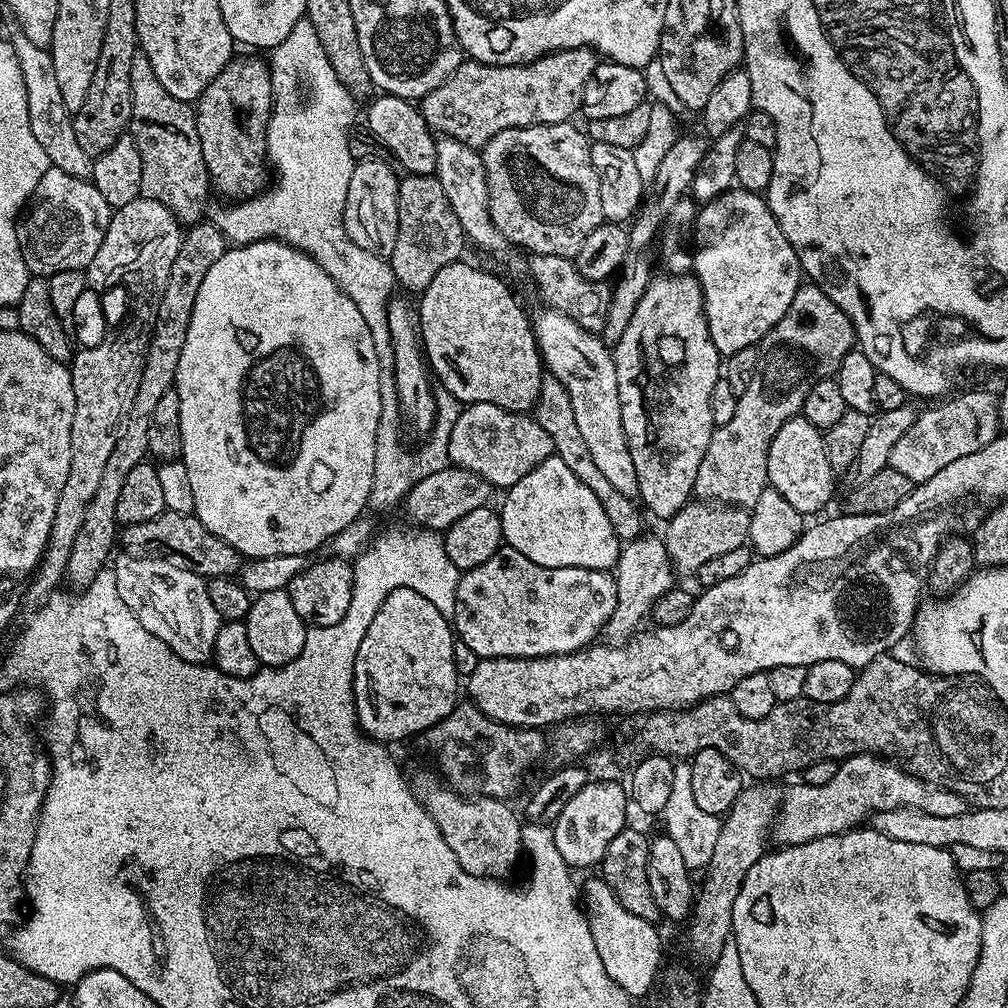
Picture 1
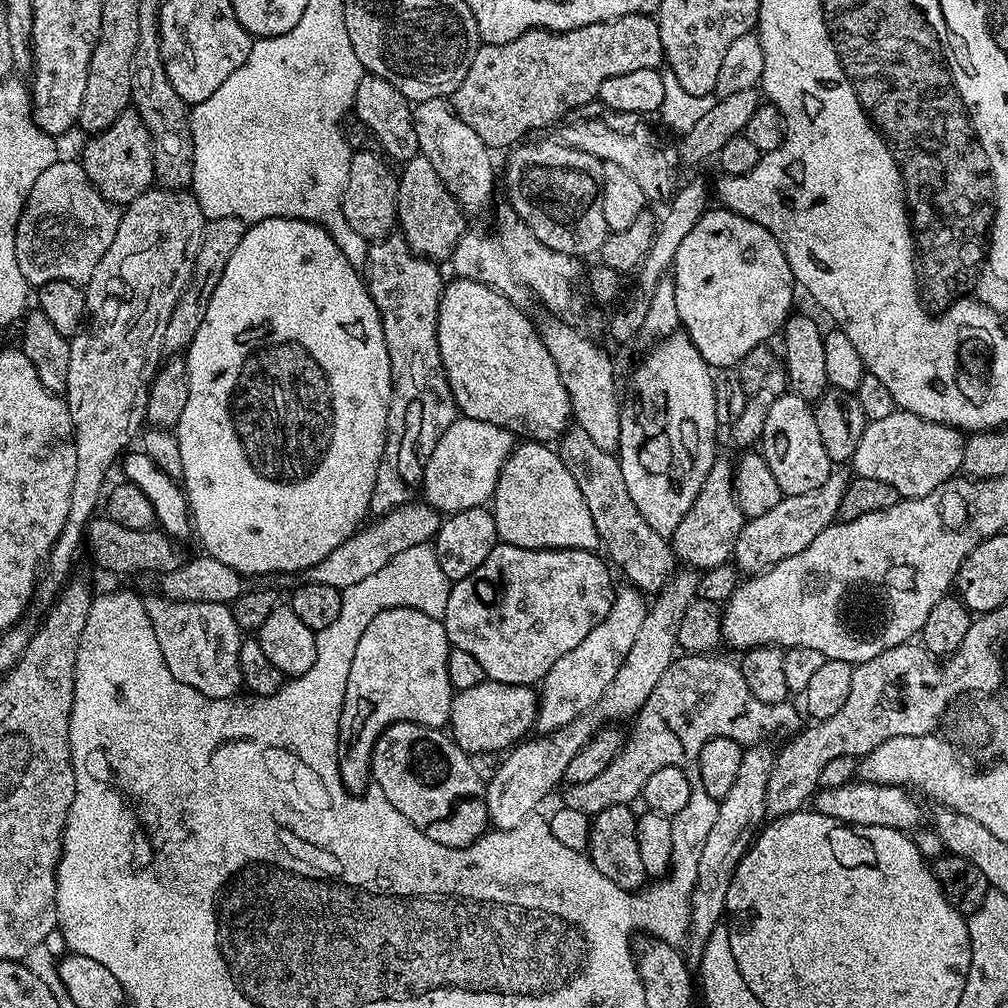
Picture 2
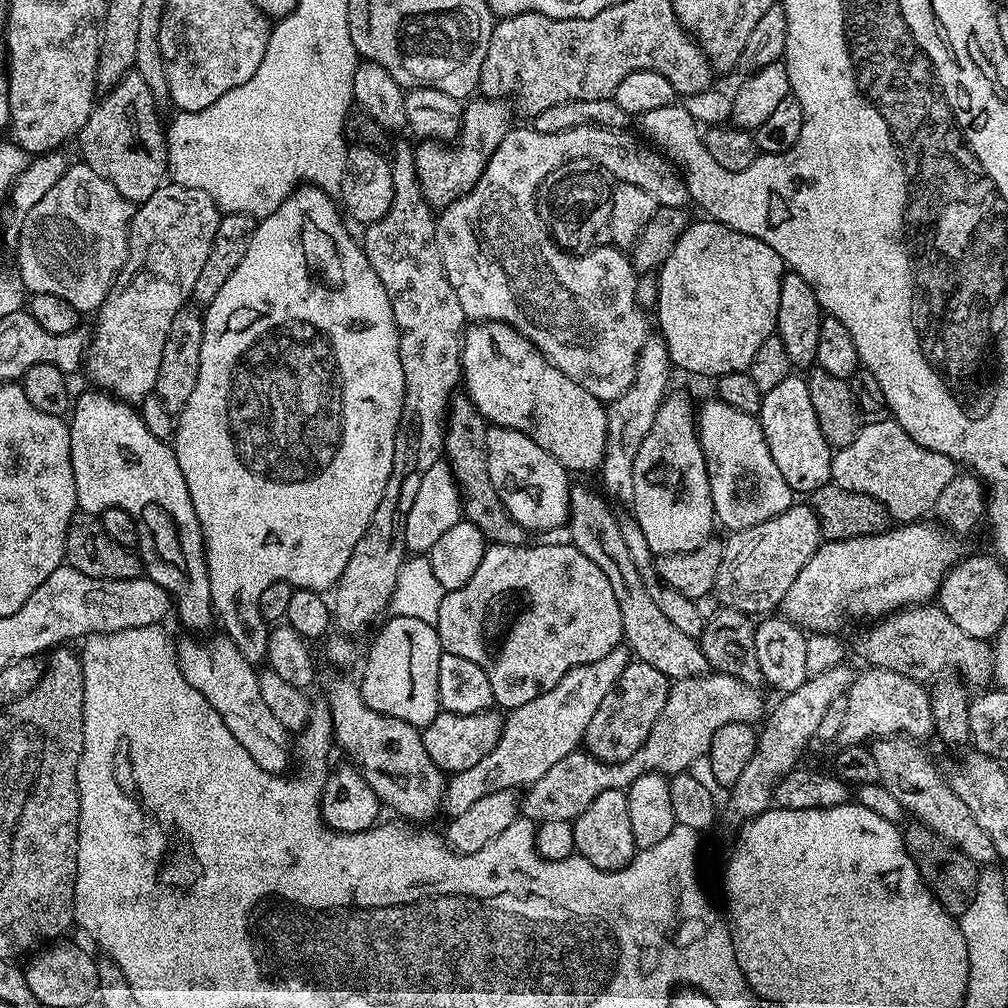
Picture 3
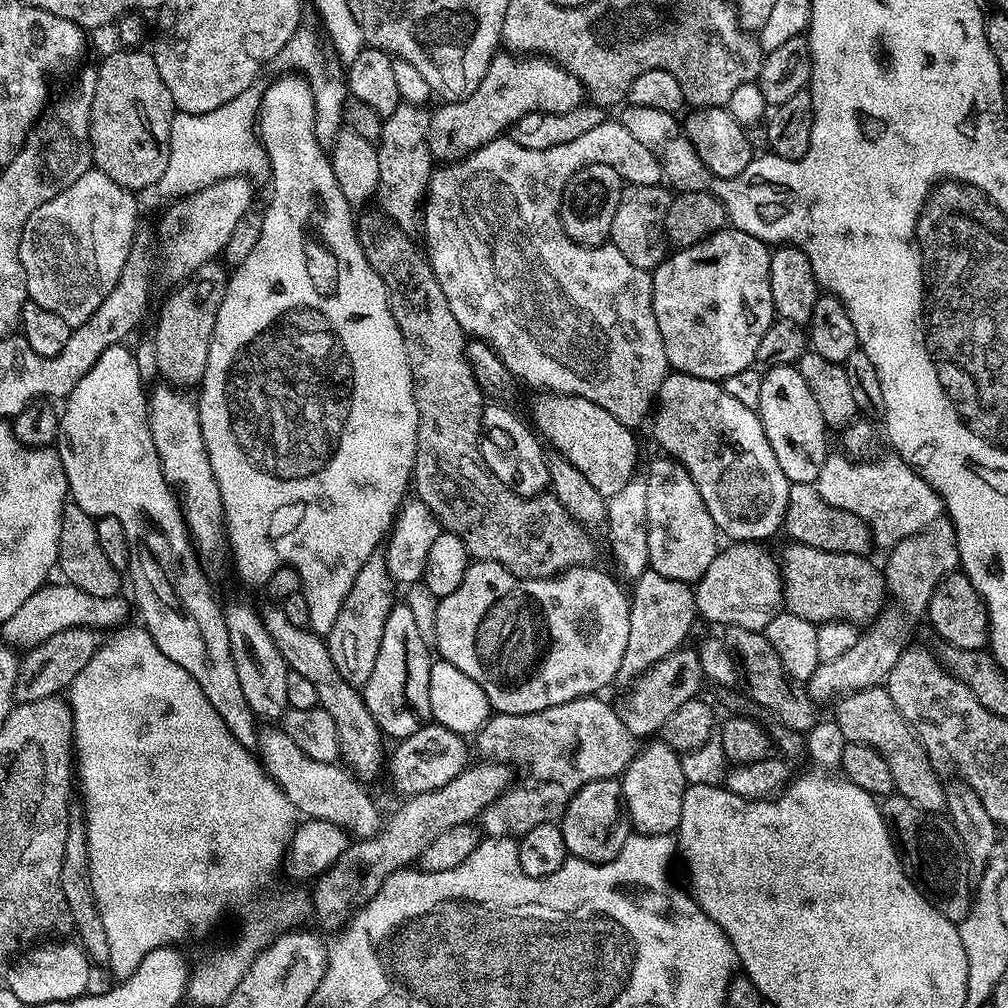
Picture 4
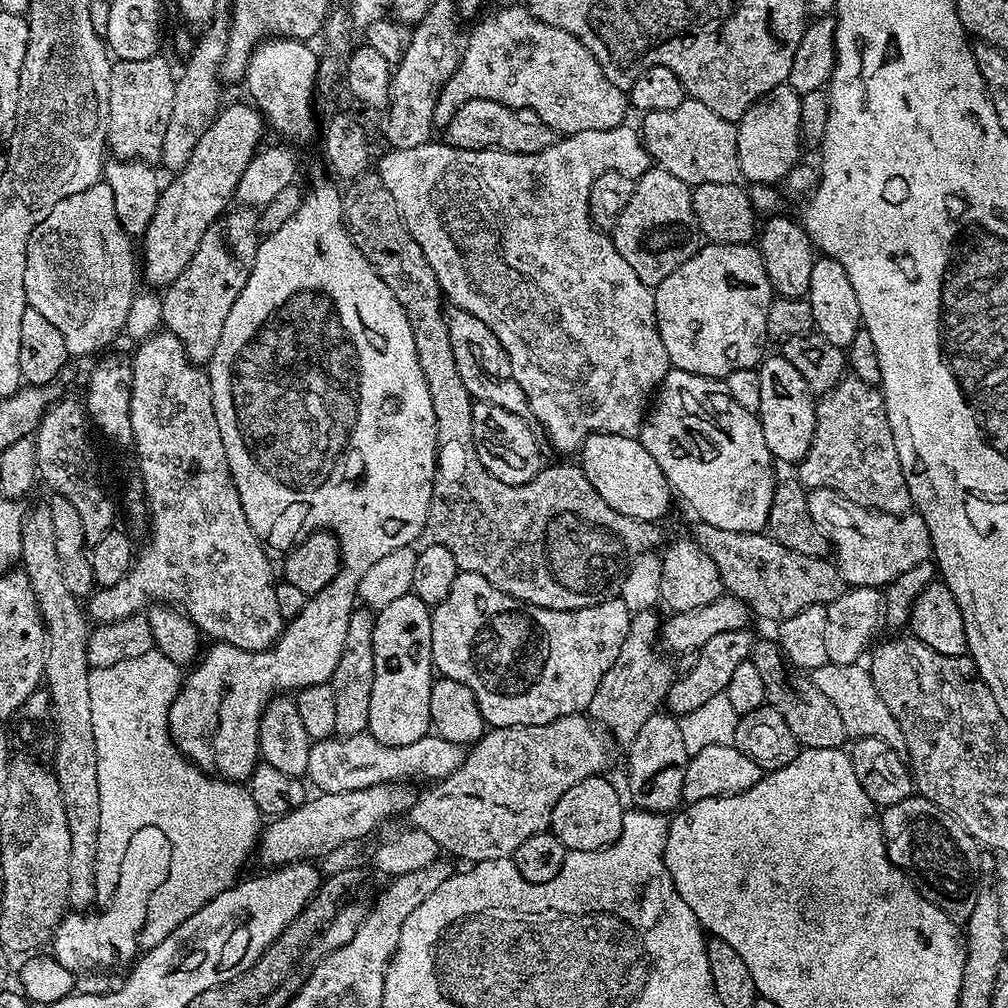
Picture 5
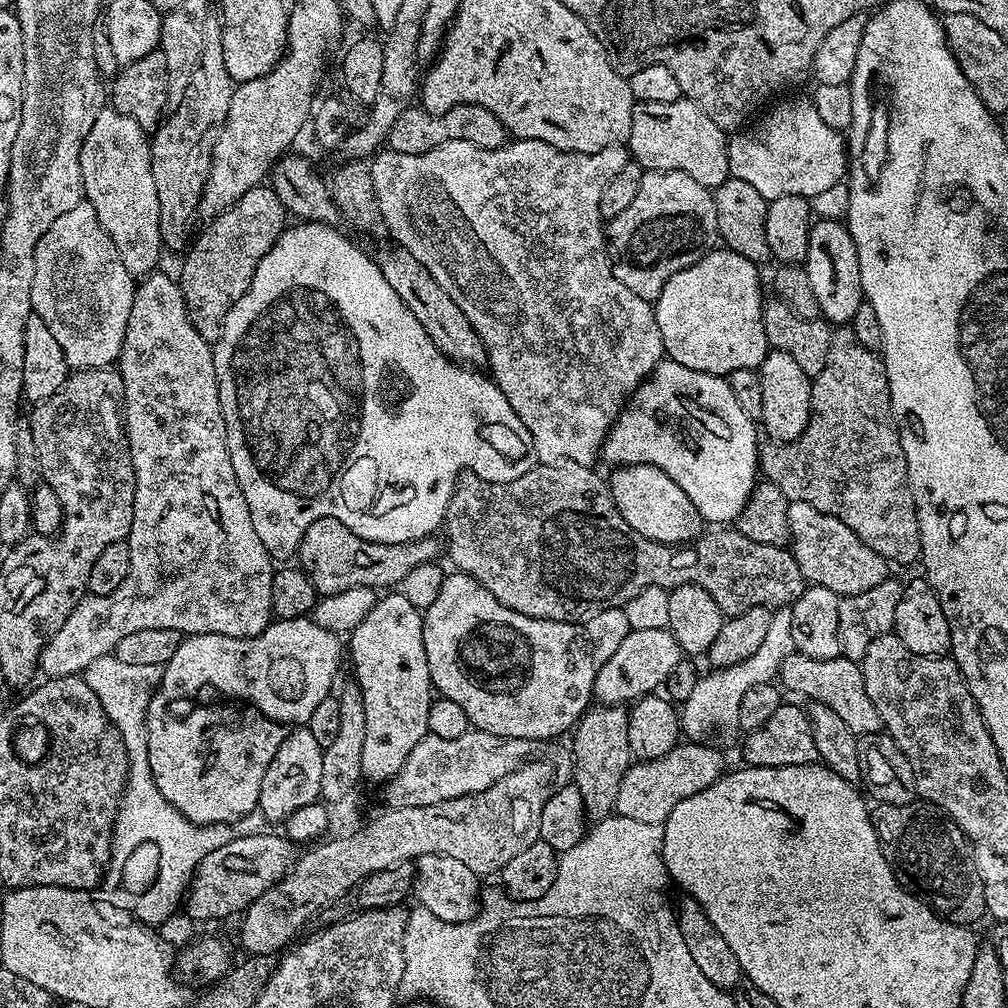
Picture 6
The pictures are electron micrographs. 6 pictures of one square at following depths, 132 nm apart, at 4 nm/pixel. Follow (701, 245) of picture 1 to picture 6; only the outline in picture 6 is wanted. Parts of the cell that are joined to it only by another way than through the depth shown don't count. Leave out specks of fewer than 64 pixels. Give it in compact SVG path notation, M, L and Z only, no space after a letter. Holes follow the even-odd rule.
M723 246L707 252L702 259L694 262L694 266L678 270L678 274L674 274L674 278L670 278L666 286L662 286L662 294L654 301L658 330L662 330L667 359L682 366L690 366L690 370L725 378L734 370L759 369L770 351L762 322L766 296L765 293L760 293L760 272L761 269L754 262Z

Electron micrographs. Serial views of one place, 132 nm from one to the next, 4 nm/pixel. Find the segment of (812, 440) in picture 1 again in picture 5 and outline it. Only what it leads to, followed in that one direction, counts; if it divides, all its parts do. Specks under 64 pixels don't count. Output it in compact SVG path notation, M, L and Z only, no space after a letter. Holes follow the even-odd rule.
M783 354L769 355L761 359L758 365L760 385L762 386L762 402L760 403L760 425L762 434L766 434L766 446L772 451L777 461L795 465L810 450L810 442L814 438L816 425L816 400L806 386L806 378L786 362Z

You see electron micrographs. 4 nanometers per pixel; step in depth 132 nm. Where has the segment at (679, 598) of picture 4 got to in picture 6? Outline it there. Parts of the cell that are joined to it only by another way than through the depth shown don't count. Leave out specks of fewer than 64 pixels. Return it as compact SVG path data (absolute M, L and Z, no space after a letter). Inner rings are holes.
M592 706L581 716L572 740L571 783L580 792L584 814L589 821L605 820L613 815L618 802L618 786L626 778L626 770L634 762L628 741L628 708L624 706Z

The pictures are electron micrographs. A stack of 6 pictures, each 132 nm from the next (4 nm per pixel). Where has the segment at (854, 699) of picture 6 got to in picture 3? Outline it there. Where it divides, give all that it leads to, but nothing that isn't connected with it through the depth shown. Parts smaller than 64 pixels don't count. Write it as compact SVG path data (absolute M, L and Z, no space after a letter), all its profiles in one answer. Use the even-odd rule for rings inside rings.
M907 735L885 736L871 741L870 747L874 754L874 762L878 765L880 784L909 813L912 812L917 821L938 833L943 840L949 840L966 858L970 858L977 866L988 866L997 859L994 842L990 842L990 834L978 826L974 814L970 814L970 806L958 798L951 783L938 769L932 765L932 760L924 756L915 739Z

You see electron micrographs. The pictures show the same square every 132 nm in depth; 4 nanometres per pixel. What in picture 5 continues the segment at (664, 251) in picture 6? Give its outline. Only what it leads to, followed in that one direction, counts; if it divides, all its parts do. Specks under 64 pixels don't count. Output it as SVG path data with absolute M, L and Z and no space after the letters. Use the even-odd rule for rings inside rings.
M649 168L644 176L636 180L634 194L630 194L626 210L618 214L610 235L618 254L626 258L627 264L644 284L661 284L702 247L700 223L696 221L692 205L692 188L682 182L682 178L674 178L674 174L665 168Z

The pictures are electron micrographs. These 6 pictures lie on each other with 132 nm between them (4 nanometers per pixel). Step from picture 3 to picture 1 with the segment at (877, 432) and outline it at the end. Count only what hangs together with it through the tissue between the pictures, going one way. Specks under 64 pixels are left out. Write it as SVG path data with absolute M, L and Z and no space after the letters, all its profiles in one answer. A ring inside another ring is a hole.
M963 392L937 403L940 404L937 408L917 415L914 426L894 442L894 450L890 450L888 459L889 468L898 470L898 474L906 474L913 485L921 484L934 478L938 470L950 466L950 462L966 458L966 454L974 454L974 450L982 450L982 446L996 437L1001 429L997 397L988 392Z

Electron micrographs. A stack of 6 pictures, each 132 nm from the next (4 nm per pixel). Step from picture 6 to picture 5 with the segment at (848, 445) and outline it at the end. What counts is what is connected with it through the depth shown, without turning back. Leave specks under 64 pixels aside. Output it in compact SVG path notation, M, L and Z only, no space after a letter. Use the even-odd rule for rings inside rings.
M851 374L816 400L814 438L808 453L799 460L799 468L798 479L805 489L829 488L863 508L888 512L891 516L903 516L912 508L886 414L884 393L877 385L862 382Z

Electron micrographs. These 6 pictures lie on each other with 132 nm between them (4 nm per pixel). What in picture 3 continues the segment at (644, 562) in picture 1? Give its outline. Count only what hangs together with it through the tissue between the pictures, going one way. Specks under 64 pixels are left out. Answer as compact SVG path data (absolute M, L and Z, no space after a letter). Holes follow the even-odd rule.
M619 646L598 662L570 670L554 687L534 698L534 702L526 702L526 706L511 709L503 717L504 729L498 738L498 746L494 746L494 750L490 750L490 754L486 754L478 766L457 772L447 781L443 811L448 811L449 817L457 816L462 814L462 810L470 810L478 798L486 798L486 794L531 786L535 780L542 778L542 774L546 774L546 770L550 770L550 766L562 762L566 754L577 751L583 745L590 718L594 718L602 698L610 694L629 662L629 649Z

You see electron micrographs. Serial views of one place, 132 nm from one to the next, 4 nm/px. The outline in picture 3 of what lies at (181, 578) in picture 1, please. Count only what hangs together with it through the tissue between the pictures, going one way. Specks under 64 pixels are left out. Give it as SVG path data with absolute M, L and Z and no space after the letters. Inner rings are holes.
M217 634L213 640L203 644L200 640L184 640L176 644L176 664L182 670L182 678L194 686L218 710L222 722L226 722L226 730L246 746L246 754L258 762L262 770L273 774L284 774L289 770L290 733L270 714L266 701L262 699L262 690L258 690L258 672L242 654L238 654L238 646L223 634Z

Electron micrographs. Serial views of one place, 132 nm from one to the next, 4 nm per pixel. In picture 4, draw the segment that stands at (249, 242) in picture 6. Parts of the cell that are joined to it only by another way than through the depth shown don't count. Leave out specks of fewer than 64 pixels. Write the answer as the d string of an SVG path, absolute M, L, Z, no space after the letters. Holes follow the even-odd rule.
M220 262L198 266L190 278L173 287L176 289L160 308L154 333L158 373L174 388L192 390L204 380L206 362L210 358L210 338L214 334L218 306L222 306L229 275L229 269Z

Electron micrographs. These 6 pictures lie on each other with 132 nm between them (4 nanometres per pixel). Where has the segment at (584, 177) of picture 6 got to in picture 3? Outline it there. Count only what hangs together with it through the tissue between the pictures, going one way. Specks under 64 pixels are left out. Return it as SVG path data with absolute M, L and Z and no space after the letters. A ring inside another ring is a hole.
M596 124L574 126L573 128L558 130L550 134L542 134L531 126L525 126L525 128L520 128L520 126L513 127L512 131L506 134L506 138L502 138L498 150L494 150L494 154L490 158L482 178L478 178L476 185L465 196L460 196L439 213L436 225L436 241L442 254L446 278L450 278L450 286L454 286L454 294L458 294L458 302L462 306L465 317L472 322L497 320L503 324L509 324L511 328L516 328L550 363L558 366L558 370L562 370L562 374L566 374L566 378L570 378L574 382L578 382L578 386L590 390L590 394L594 394L594 398L598 398L601 402L617 400L622 394L626 394L626 390L630 390L630 382L634 382L636 377L636 363L640 357L640 351L646 341L650 339L648 320L644 317L644 314L646 314L645 309L636 300L638 273L633 268L631 259L615 246L593 248L591 252L579 254L561 248L549 236L548 229L545 228L544 223L540 220L540 215L536 209L536 191L540 188L540 183L558 166L567 164L570 160L590 160L593 164L599 164L615 181L641 187L642 190L655 198L657 205L663 208L685 207L689 203L690 197L688 188L684 184L683 176L655 147L649 146L643 139L640 139L641 141L635 140L630 133L631 131L628 130L619 132L609 128L600 128Z

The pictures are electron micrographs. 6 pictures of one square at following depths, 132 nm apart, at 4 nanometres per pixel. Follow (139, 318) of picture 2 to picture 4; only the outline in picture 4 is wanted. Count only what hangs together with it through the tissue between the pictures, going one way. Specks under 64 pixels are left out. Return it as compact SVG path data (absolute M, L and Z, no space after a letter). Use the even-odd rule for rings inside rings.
M231 176L206 186L200 192L181 196L175 202L169 203L172 205L165 210L164 217L160 220L160 240L164 243L164 256L168 259L168 276L172 282L180 282L191 277L198 266L215 261L223 253L226 242L230 242L234 226L242 219L242 214L246 214L246 210L253 207L250 181L248 176Z

